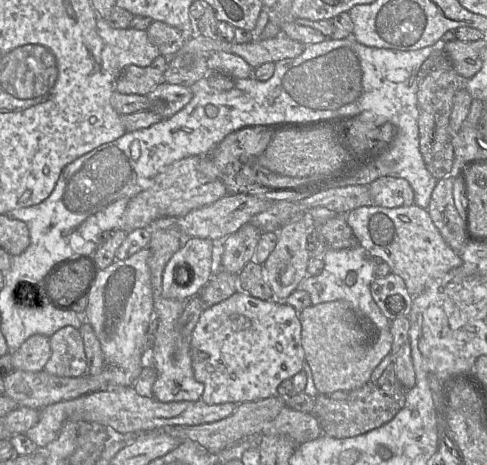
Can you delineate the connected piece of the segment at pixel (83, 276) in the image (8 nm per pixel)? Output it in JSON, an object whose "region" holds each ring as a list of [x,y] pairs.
{"region":[[[87,259],[52,267],[43,281],[39,304],[51,303],[61,309],[71,306],[87,294],[95,270],[95,265]]]}

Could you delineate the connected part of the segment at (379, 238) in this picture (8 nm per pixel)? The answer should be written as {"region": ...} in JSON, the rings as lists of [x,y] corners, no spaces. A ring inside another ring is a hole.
{"region":[[[416,204],[393,208],[361,206],[346,213],[345,218],[359,245],[371,256],[383,259],[391,272],[404,280],[412,298],[462,264],[460,255],[446,243],[428,210]]]}

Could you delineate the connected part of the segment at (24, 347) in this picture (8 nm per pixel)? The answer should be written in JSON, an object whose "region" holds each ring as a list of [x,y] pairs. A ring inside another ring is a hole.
{"region":[[[40,334],[32,335],[11,353],[13,370],[41,371],[51,354],[49,337]]]}

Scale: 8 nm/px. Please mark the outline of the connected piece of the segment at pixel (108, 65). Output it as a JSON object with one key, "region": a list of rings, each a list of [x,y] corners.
{"region":[[[101,17],[97,18],[96,27],[104,42],[102,67],[114,80],[127,66],[151,66],[160,55],[157,47],[149,40],[146,30],[113,28]]]}

